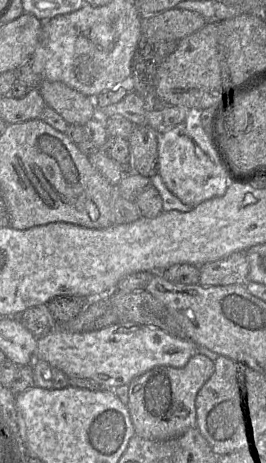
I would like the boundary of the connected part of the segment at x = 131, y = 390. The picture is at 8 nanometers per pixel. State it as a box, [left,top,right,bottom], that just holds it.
[127,353,214,440]

